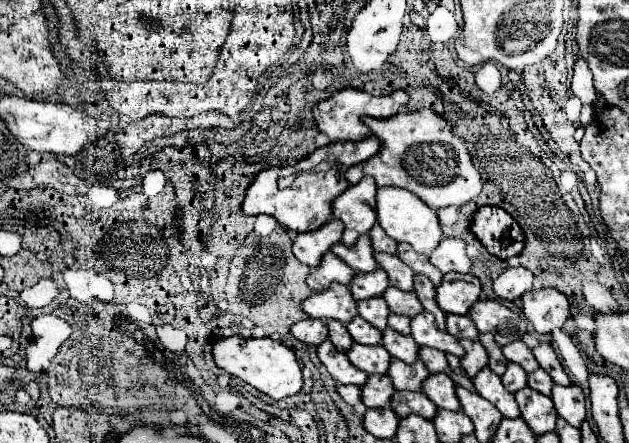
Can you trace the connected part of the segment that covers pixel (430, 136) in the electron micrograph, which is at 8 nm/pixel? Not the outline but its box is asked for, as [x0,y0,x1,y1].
[348,108,482,210]

